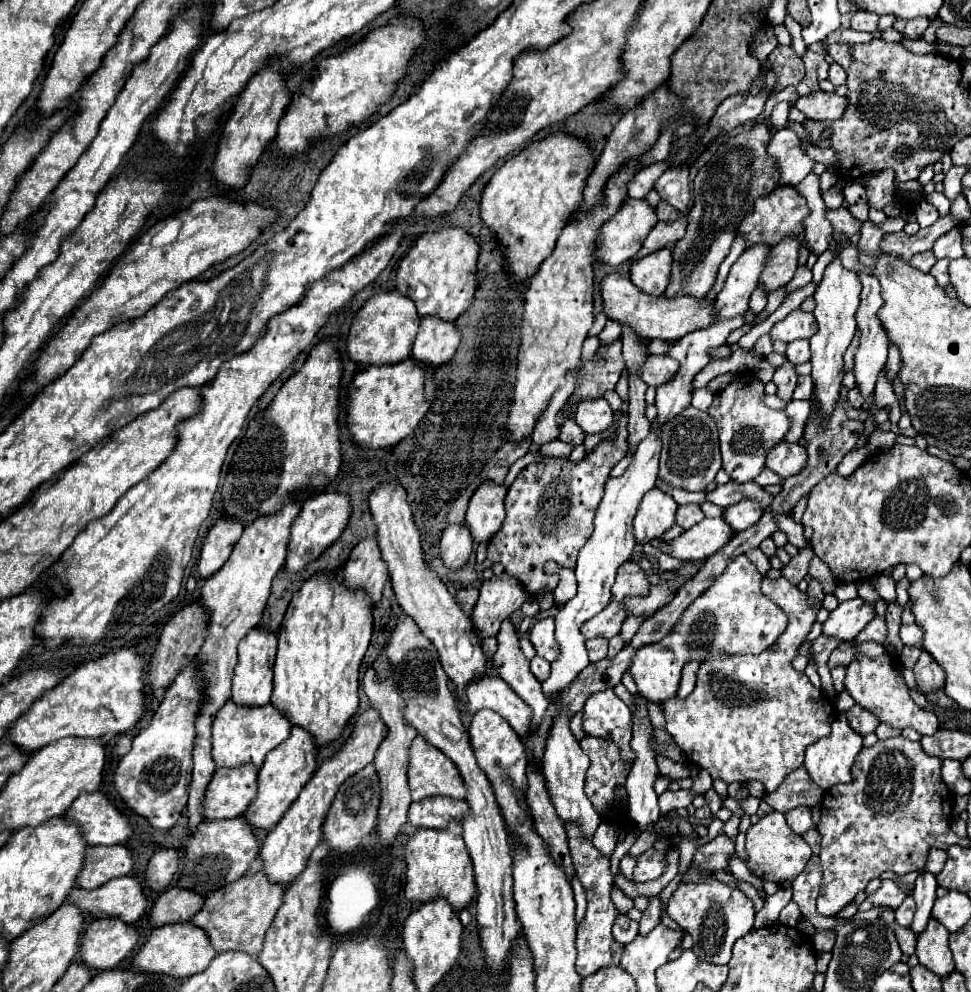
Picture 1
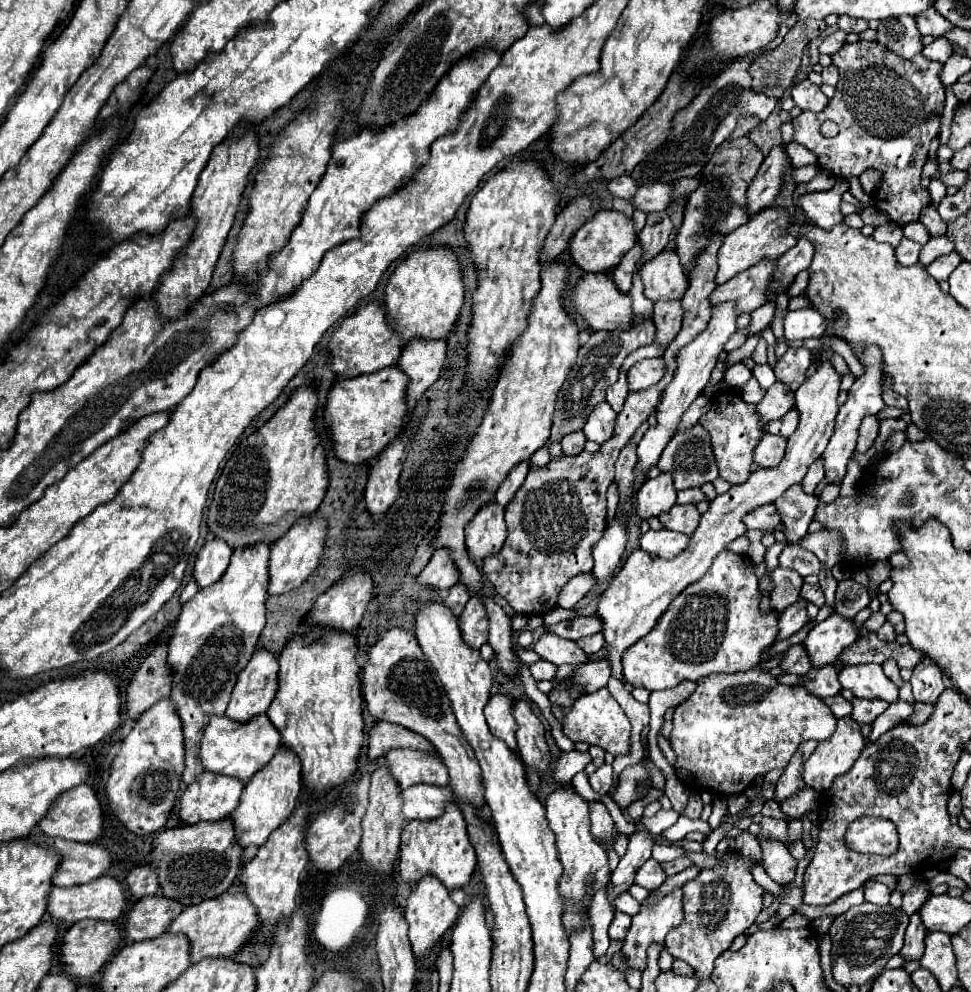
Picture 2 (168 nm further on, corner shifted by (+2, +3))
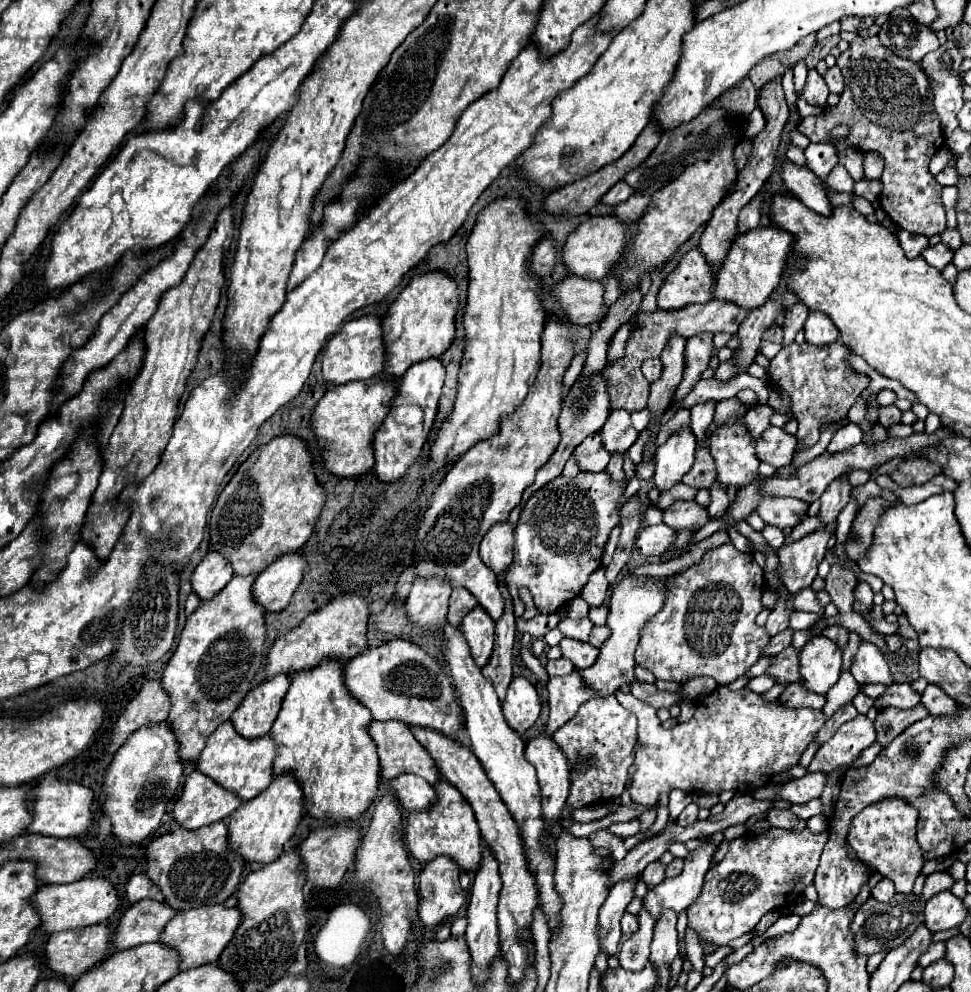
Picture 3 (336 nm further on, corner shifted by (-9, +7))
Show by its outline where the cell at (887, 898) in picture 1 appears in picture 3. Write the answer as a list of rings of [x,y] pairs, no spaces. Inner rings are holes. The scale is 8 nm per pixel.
[[[883,878],[883,880],[871,890],[871,896],[873,896],[875,900],[879,900],[879,902],[889,902],[889,900],[893,898],[893,894],[895,894],[895,888],[893,888],[891,880],[887,880],[887,878]]]

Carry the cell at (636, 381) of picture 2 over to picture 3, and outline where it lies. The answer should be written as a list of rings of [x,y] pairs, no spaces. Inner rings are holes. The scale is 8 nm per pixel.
[[[655,358],[655,360],[645,360],[643,366],[641,366],[641,370],[643,370],[643,376],[645,376],[649,382],[653,382],[653,380],[659,380],[659,376],[661,376],[661,372],[663,372],[663,364],[661,364],[659,358]]]

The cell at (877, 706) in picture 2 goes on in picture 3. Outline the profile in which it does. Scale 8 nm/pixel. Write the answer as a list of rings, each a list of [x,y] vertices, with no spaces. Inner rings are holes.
[[[893,684],[887,688],[887,692],[881,698],[877,698],[875,708],[883,710],[887,706],[893,706],[893,708],[907,710],[907,708],[915,708],[919,702],[921,702],[921,694],[917,694],[911,688],[911,684]]]

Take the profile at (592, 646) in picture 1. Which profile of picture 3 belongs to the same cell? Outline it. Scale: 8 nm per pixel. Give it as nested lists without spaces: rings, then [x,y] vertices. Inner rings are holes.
[[[593,626],[591,636],[589,636],[589,644],[599,648],[607,638],[609,638],[609,628],[607,626]]]

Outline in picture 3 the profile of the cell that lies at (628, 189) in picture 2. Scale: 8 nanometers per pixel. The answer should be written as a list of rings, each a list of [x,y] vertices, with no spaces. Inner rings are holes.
[[[619,182],[619,184],[615,184],[605,196],[603,196],[603,204],[607,204],[607,206],[617,206],[619,202],[625,202],[629,196],[633,194],[633,190],[631,188],[627,188],[627,182]]]

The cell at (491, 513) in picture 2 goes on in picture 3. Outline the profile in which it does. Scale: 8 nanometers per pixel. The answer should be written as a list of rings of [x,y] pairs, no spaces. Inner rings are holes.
[[[501,522],[495,524],[485,538],[481,540],[481,548],[479,548],[481,560],[495,572],[503,572],[511,560],[513,560],[513,528],[509,526],[509,522]]]

